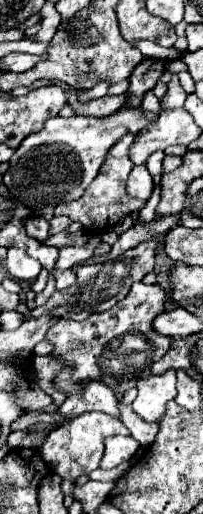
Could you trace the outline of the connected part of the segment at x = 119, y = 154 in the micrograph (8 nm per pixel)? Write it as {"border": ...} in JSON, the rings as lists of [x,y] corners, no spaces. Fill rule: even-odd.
{"border":[[[126,134],[122,140],[118,140],[118,144],[110,150],[106,162],[102,164],[98,176],[94,178],[94,182],[86,188],[84,196],[76,202],[68,202],[68,204],[58,204],[58,208],[54,208],[54,214],[64,214],[64,216],[70,216],[72,222],[78,222],[82,226],[84,232],[88,234],[100,234],[100,232],[106,232],[110,230],[112,226],[116,226],[124,216],[144,208],[146,202],[138,200],[138,198],[132,198],[128,192],[126,192],[126,180],[128,180],[128,174],[132,170],[132,162],[128,158],[128,148],[132,146],[134,142],[134,134]]]}

